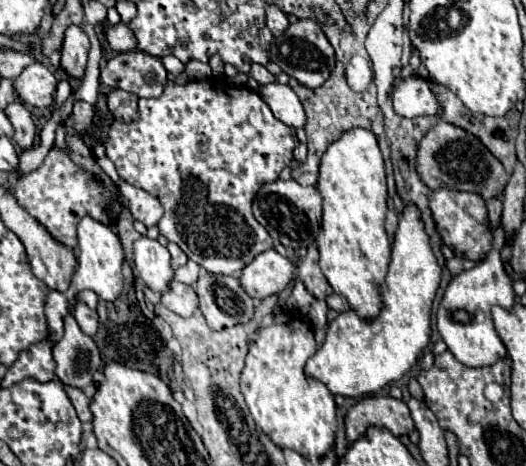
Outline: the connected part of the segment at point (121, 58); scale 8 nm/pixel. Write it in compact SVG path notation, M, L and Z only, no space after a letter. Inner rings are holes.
M133 49L113 57L101 71L101 81L113 89L135 93L137 97L157 97L167 83L167 71L161 59ZM147 73L157 77L155 85L145 81Z

